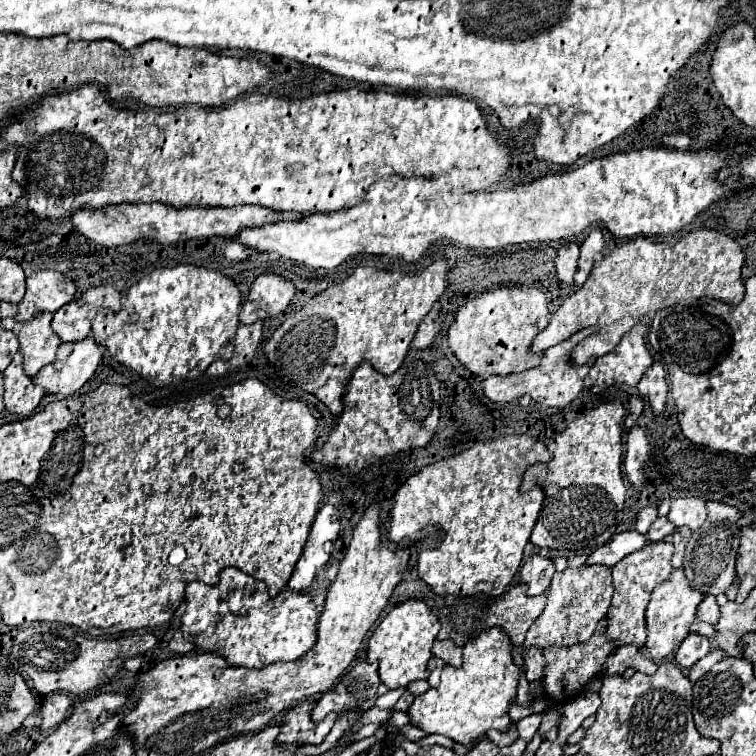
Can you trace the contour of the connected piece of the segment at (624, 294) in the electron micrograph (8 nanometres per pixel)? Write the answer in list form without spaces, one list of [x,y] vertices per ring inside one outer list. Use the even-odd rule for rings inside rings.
[[[691,229],[675,243],[633,237],[593,265],[585,285],[565,299],[559,311],[551,317],[547,329],[535,337],[531,349],[533,353],[545,351],[583,327],[599,325],[597,333],[589,335],[573,349],[571,359],[577,365],[583,365],[591,357],[599,357],[615,349],[621,337],[645,315],[665,309],[681,299],[713,297],[729,305],[737,305],[745,295],[745,285],[741,279],[743,263],[745,253],[741,245],[717,229]]]

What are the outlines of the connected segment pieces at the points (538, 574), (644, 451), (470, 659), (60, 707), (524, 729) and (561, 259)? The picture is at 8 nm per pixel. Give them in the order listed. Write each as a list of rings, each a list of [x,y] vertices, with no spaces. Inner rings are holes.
[[[533,555],[531,559],[527,559],[521,567],[521,581],[527,583],[529,587],[527,595],[543,593],[549,587],[553,573],[555,573],[555,563],[551,557]]]
[[[633,425],[629,435],[627,435],[627,453],[625,453],[625,463],[623,465],[625,465],[627,479],[631,481],[635,491],[641,491],[641,487],[645,483],[643,467],[645,467],[647,455],[649,455],[649,449],[647,449],[645,431],[639,425]]]
[[[489,629],[463,647],[461,667],[455,669],[445,665],[439,687],[415,697],[407,709],[411,725],[425,733],[441,733],[461,745],[471,743],[471,739],[491,729],[505,733],[511,725],[509,709],[515,703],[517,685],[523,673],[525,667],[513,661],[513,645],[507,633],[503,633],[503,629]]]
[[[51,693],[51,695],[47,695],[43,699],[41,709],[39,709],[39,713],[43,717],[41,729],[53,729],[61,721],[65,721],[69,705],[71,705],[71,699],[65,693]]]
[[[533,713],[529,717],[523,717],[517,721],[517,731],[519,731],[519,737],[525,739],[525,741],[531,741],[535,737],[535,733],[539,731],[539,725],[541,725],[541,719],[543,719],[543,713]]]
[[[570,242],[561,246],[556,253],[555,267],[559,281],[571,285],[573,275],[577,273],[579,263],[580,245]]]

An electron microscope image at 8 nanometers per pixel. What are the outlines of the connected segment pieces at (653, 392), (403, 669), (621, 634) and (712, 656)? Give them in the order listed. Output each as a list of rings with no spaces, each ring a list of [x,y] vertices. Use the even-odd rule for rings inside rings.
[[[653,361],[653,365],[641,377],[637,389],[641,395],[645,395],[649,399],[653,413],[659,415],[665,407],[665,399],[667,399],[667,391],[669,391],[669,385],[665,379],[665,369],[659,361]]]
[[[407,599],[405,603],[395,605],[375,627],[369,637],[367,645],[367,661],[379,663],[379,677],[389,689],[407,687],[411,681],[427,679],[427,663],[433,657],[431,647],[439,633],[439,619],[437,615],[421,601],[421,599]]]
[[[657,541],[657,543],[645,545],[643,549],[639,549],[635,553],[629,553],[617,565],[611,567],[611,571],[613,571],[613,589],[615,591],[613,591],[611,607],[607,611],[605,635],[617,647],[629,643],[629,645],[635,645],[635,647],[641,649],[645,645],[645,639],[647,639],[645,609],[647,609],[647,603],[649,603],[649,595],[655,589],[655,585],[665,581],[669,577],[669,573],[673,571],[671,555],[673,555],[673,543]]]
[[[711,649],[703,659],[699,659],[693,667],[691,667],[691,671],[689,671],[689,679],[695,683],[701,675],[705,675],[717,661],[721,661],[725,657],[725,653],[721,651],[721,649]]]

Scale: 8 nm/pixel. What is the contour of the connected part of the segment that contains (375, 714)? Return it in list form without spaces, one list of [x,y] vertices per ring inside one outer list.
[[[371,707],[371,711],[367,711],[363,721],[357,723],[357,727],[353,727],[351,731],[357,731],[365,723],[385,723],[389,719],[389,715],[391,715],[391,711],[385,711],[385,709],[379,709],[379,707]]]

